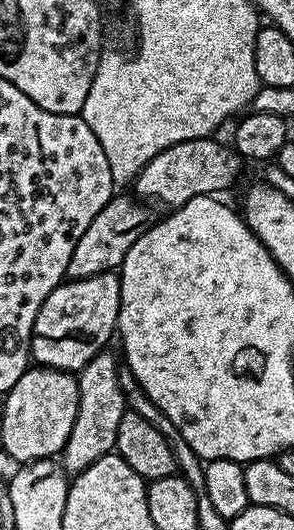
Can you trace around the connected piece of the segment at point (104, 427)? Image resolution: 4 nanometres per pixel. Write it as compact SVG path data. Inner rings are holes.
M107 349L96 353L96 357L92 357L92 361L88 361L88 365L84 365L84 369L76 375L76 425L72 425L72 433L68 433L68 441L60 456L63 469L71 476L79 475L84 469L88 469L88 465L100 461L100 457L111 454L116 448L116 432L120 429L120 417L124 417L128 408L118 376L120 359L117 354L114 356L112 351Z

